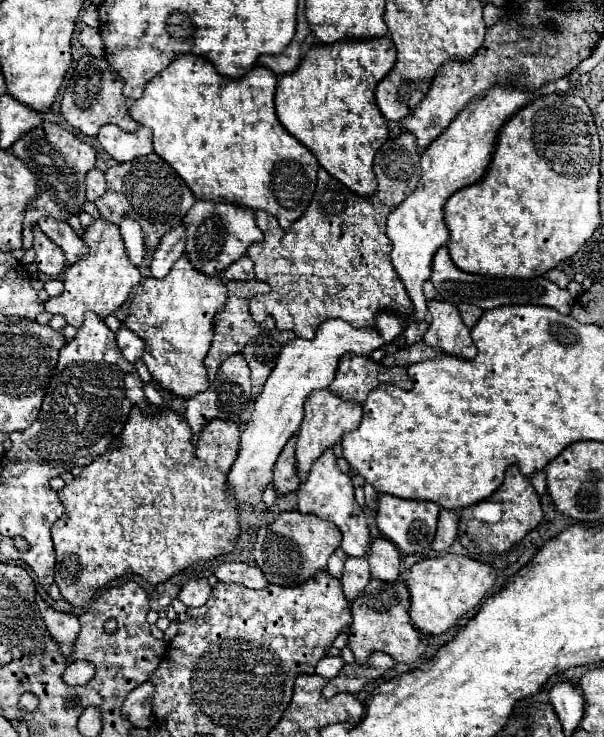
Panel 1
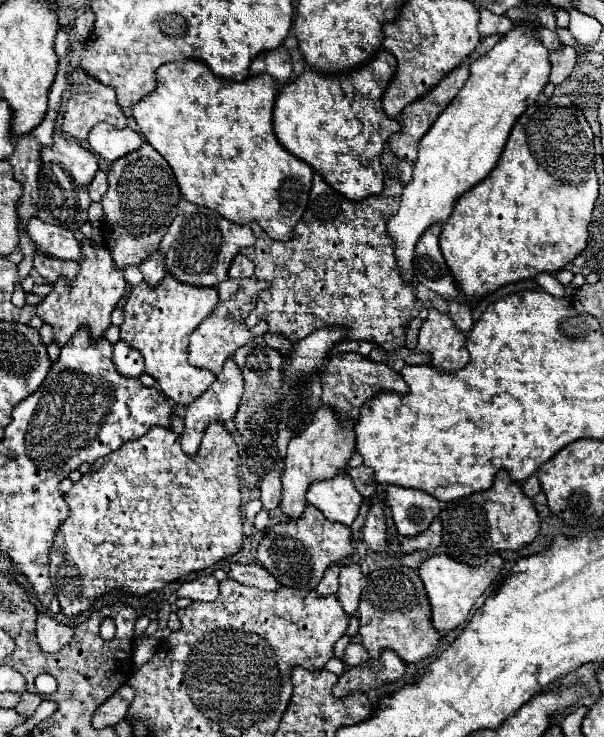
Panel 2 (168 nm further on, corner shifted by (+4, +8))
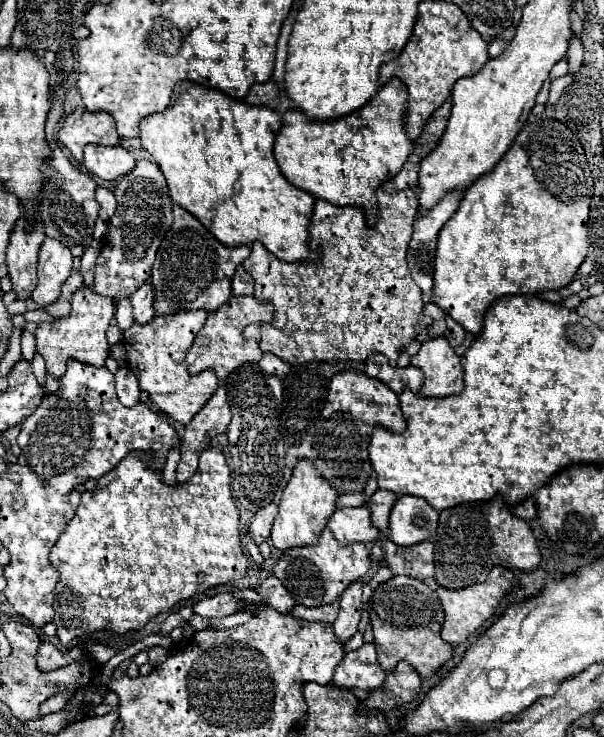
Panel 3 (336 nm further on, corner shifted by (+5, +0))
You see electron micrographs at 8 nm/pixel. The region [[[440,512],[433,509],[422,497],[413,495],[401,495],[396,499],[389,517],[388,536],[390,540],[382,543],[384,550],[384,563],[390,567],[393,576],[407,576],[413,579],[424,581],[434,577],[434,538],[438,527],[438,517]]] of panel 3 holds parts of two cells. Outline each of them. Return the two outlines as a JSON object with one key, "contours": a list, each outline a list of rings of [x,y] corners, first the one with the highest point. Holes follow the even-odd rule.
{"contours":[[[[401,495],[389,517],[388,536],[399,546],[415,546],[423,541],[434,542],[440,512],[422,497]]],[[[393,541],[383,544],[384,563],[393,576],[407,576],[424,581],[434,577],[434,542],[423,541],[415,546],[399,546]]]]}

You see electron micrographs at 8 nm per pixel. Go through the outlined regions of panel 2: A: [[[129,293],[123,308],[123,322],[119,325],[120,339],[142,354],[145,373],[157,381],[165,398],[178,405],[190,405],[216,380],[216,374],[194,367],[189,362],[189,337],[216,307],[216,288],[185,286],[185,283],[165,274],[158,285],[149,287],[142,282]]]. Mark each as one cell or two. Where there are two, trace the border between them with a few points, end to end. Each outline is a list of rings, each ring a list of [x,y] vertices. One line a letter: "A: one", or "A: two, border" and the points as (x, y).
A: one

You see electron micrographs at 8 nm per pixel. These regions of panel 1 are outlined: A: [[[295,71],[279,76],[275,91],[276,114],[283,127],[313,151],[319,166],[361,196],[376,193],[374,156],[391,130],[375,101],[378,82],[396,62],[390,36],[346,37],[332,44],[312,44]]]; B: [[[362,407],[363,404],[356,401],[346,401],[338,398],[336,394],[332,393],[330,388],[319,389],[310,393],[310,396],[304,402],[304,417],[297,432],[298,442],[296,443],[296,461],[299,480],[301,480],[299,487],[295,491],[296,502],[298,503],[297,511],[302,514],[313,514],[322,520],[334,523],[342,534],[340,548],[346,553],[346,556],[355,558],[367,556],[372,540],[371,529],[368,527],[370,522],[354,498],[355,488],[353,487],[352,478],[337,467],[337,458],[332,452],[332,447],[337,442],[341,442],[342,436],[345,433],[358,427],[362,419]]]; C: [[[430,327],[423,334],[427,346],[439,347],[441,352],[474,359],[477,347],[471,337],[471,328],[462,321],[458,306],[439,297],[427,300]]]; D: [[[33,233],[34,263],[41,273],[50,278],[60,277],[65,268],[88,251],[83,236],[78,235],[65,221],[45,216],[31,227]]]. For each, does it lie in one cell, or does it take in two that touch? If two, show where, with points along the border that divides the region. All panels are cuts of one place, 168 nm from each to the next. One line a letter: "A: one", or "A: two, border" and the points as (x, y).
A: one
B: two, border (331, 448), (327, 447), (313, 461), (306, 476), (301, 480)
C: one
D: two, border (37, 222), (37, 226), (60, 247), (68, 264)

